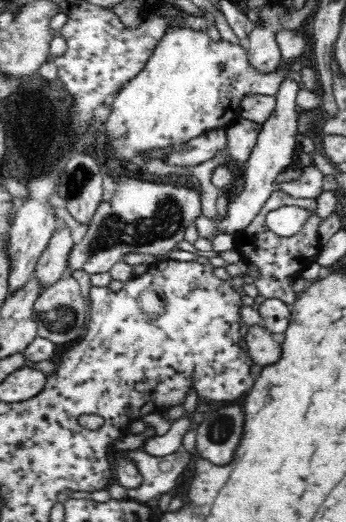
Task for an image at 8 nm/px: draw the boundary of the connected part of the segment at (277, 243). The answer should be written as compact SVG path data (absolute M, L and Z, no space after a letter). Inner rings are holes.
M274 190L262 206L256 220L243 230L237 231L234 234L233 249L237 250L243 263L250 263L254 267L256 275L252 276L252 283L258 290L259 299L279 299L288 305L292 304L296 299L297 293L294 290L294 280L302 277L304 268L310 263L316 262L323 245L320 243L318 229L320 222L323 220L316 212L318 209L318 201L316 198L292 197L283 190ZM282 206L299 207L305 209L308 214L308 219L304 221L302 229L292 235L292 237L280 237L272 233L266 225L266 215L269 211L274 211Z

